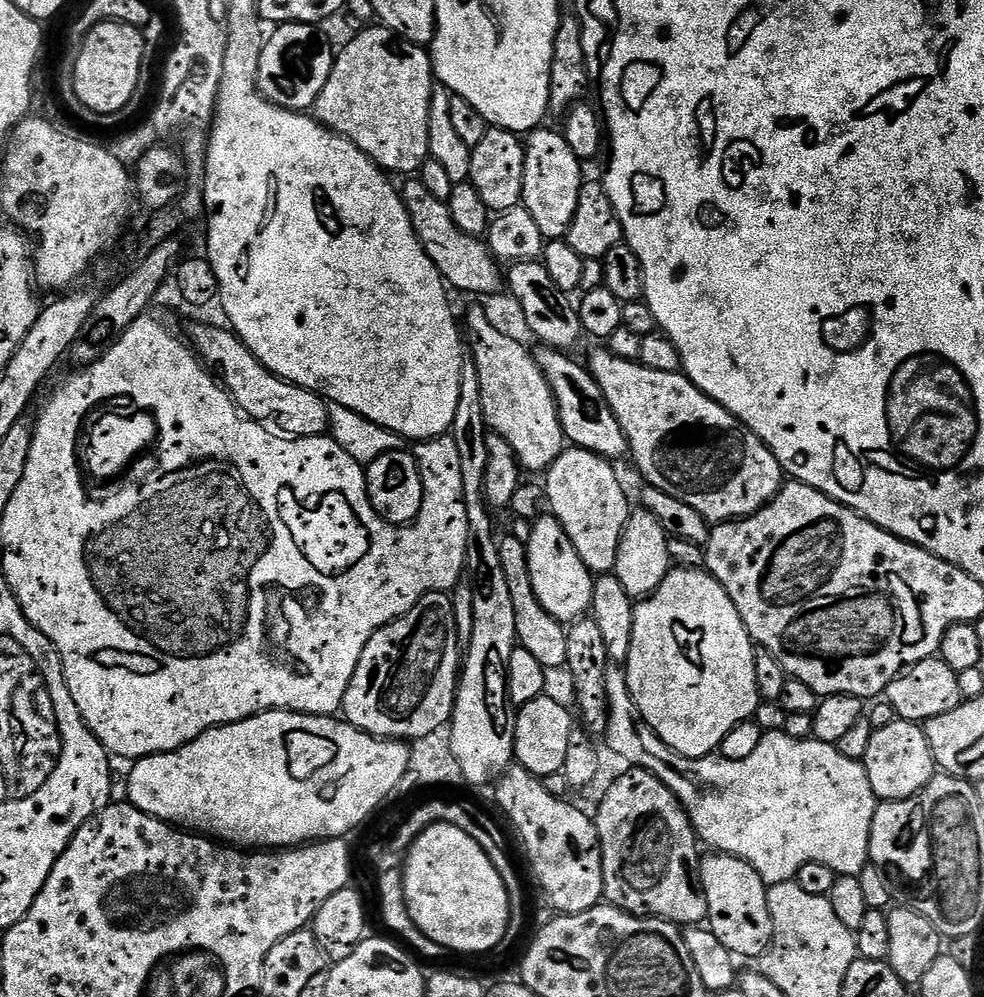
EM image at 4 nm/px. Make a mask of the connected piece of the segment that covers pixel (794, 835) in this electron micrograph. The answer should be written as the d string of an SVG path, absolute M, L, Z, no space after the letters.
M609 667L606 690L606 741L612 747L613 754L629 760L632 768L645 768L657 776L683 804L697 837L707 847L708 844L712 847L709 849L745 860L768 886L795 881L798 870L802 870L806 862L822 862L822 866L830 866L837 876L859 876L870 862L870 826L874 822L878 801L863 763L846 758L846 754L838 751L835 744L815 738L799 740L784 731L765 732L758 750L754 750L754 754L745 760L726 760L719 754L691 760L666 746L654 729L640 719L636 703L628 693L628 678L623 667Z

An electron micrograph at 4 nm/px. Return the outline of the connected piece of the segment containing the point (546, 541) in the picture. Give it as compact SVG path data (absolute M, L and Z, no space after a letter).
M545 514L534 521L526 547L530 582L534 582L534 594L538 594L538 602L542 602L548 613L565 626L585 619L592 611L594 574L586 566L586 562L578 558L578 550L574 550L570 534L566 534L566 530L556 521L555 516Z

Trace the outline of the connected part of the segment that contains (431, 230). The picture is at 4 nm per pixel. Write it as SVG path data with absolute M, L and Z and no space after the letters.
M408 178L405 180L408 181L405 182L404 188L402 184L402 195L406 210L410 214L410 222L414 226L416 237L422 242L426 254L430 254L430 262L434 262L434 266L438 266L438 270L444 275L445 281L455 291L457 288L460 292L477 292L477 297L480 298L499 293L502 288L502 268L498 261L492 257L492 251L488 249L487 243L481 237L471 236L462 230L458 230L447 203L434 198L434 194L430 194L430 190L426 190L423 180L419 178Z

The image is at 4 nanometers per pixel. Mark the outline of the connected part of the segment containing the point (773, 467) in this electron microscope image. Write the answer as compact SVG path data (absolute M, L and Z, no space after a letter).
M600 346L597 348L600 349L589 360L586 360L586 367L598 382L610 410L614 410L614 418L618 418L618 426L622 426L622 430L626 434L630 460L636 463L637 470L648 479L647 483L651 487L662 490L666 494L674 494L674 498L686 502L686 506L694 506L694 510L698 510L698 514L702 514L705 520L709 522L743 520L745 516L752 516L759 508L765 508L779 494L782 485L785 483L786 473L781 468L778 458L733 412L711 400L702 390L698 390L698 386L694 386L694 382L689 380L683 371L674 374L662 374L662 370L650 370L646 365L637 361L618 358L613 352L609 352L607 347Z

